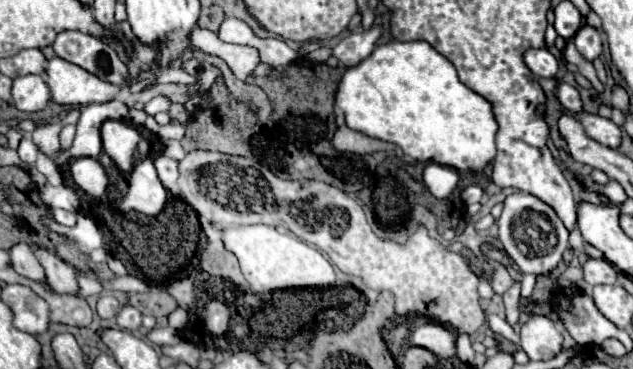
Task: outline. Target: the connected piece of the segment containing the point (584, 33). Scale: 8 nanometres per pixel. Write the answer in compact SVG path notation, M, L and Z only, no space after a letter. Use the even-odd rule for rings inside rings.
M585 24L573 38L575 48L587 58L595 60L601 54L601 32L589 24Z

